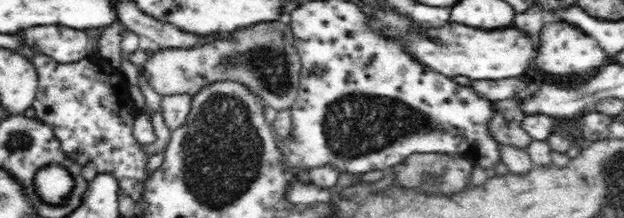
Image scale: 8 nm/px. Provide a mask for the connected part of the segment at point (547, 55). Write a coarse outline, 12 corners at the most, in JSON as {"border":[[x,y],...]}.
{"border":[[567,24],[541,36],[543,70],[585,74],[608,60]]}

